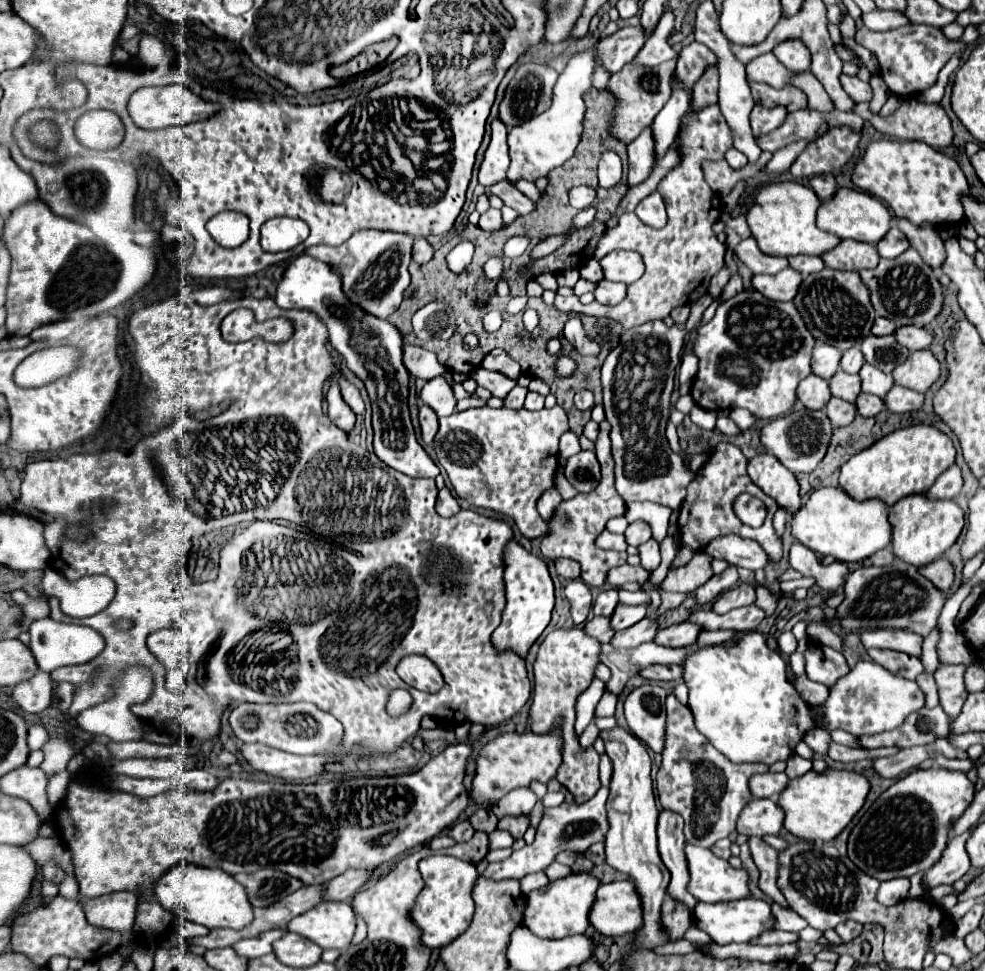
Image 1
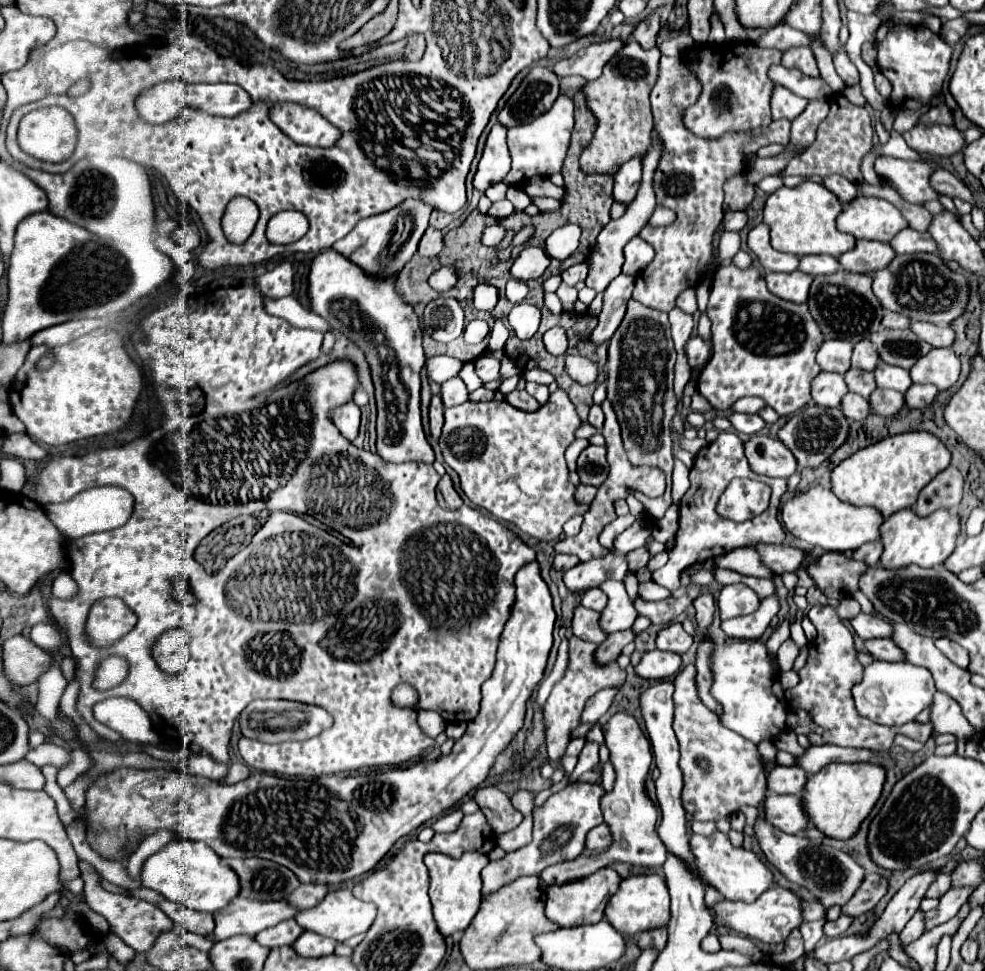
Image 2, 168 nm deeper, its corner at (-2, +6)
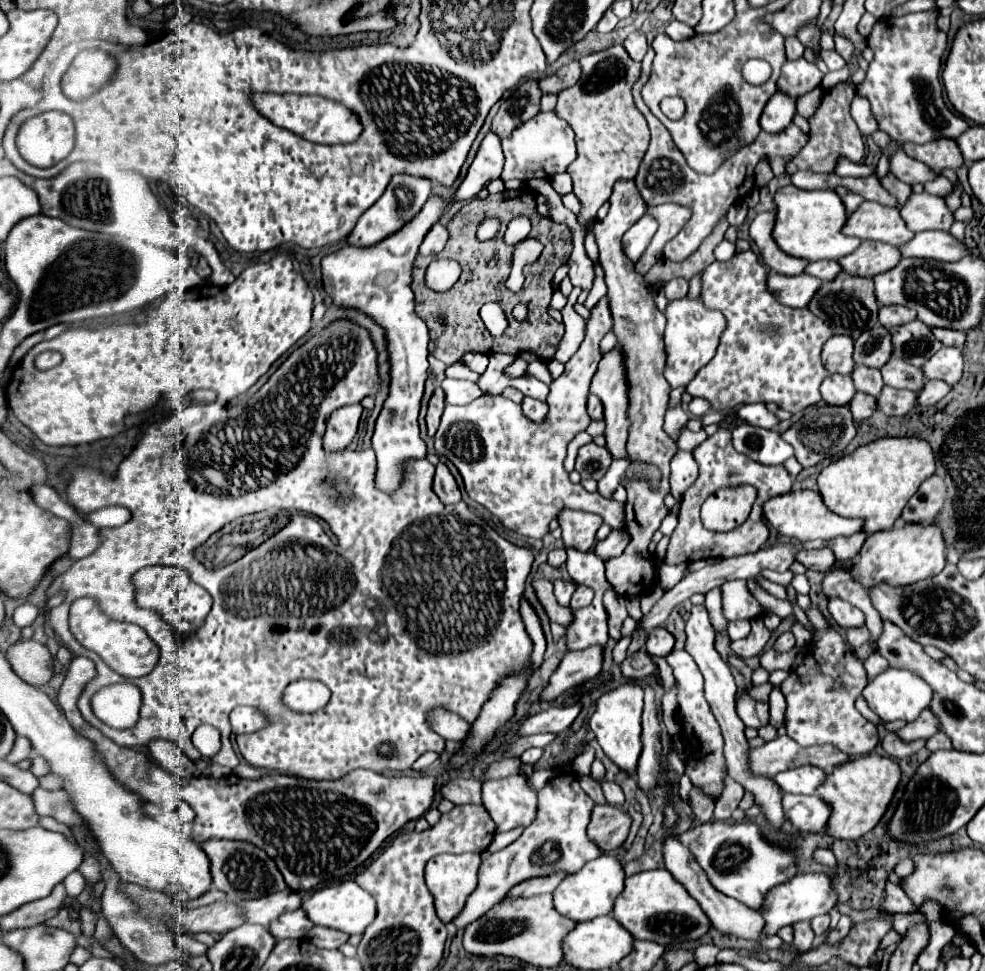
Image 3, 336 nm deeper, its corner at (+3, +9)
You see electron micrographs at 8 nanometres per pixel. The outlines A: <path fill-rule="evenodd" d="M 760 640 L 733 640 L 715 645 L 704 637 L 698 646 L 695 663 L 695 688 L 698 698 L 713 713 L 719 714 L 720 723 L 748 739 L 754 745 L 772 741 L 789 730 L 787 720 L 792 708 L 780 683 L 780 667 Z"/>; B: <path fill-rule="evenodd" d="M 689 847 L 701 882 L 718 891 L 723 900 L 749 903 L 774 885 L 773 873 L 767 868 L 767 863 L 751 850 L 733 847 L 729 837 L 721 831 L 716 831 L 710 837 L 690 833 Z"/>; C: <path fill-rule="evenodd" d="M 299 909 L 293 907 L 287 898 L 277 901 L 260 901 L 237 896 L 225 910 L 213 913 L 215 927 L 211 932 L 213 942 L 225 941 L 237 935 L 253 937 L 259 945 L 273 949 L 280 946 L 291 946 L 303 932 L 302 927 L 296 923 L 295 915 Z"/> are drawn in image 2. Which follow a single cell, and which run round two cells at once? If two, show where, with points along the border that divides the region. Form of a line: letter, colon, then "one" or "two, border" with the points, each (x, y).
A: two, border (714, 644), (708, 656), (710, 672), (709, 695), (718, 706), (719, 713)
B: one
C: two, border (294, 918), (284, 919), (272, 926), (268, 926), (260, 930), (254, 937)

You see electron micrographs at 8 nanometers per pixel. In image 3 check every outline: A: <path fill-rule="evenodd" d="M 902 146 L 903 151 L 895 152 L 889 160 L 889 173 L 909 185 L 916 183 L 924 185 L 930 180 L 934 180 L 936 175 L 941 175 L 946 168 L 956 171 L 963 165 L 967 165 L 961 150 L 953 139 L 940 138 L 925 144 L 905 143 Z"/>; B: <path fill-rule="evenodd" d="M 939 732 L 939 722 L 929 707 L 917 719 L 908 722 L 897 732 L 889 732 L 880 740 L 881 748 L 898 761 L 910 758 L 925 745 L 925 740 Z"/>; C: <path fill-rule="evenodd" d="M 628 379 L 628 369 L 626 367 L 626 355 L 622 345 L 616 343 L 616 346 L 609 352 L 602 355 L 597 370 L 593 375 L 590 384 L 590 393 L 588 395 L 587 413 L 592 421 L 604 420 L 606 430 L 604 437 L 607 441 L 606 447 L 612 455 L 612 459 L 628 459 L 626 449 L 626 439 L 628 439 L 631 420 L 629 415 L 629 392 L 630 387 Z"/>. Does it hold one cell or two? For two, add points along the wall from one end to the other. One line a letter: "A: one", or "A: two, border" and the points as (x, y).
A: two, border (903, 151), (911, 157), (918, 159), (935, 175)
B: two, border (896, 732), (904, 741), (912, 741), (919, 738), (924, 740)
C: two, border (590, 393), (594, 393), (602, 403), (604, 419)

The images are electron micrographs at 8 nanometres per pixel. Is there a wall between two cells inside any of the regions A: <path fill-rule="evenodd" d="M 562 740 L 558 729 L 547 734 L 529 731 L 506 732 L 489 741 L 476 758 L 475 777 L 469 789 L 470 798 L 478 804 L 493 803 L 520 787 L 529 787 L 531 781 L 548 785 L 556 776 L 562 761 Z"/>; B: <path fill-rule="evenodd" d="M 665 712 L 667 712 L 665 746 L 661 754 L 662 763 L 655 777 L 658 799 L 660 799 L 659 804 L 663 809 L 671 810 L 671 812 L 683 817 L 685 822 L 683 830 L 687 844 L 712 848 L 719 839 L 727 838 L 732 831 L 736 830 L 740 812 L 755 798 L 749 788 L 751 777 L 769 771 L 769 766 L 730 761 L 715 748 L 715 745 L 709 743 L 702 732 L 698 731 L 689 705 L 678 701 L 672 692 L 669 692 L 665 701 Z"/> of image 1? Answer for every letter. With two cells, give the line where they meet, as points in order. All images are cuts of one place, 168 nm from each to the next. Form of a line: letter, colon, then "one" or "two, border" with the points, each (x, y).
A: one
B: one

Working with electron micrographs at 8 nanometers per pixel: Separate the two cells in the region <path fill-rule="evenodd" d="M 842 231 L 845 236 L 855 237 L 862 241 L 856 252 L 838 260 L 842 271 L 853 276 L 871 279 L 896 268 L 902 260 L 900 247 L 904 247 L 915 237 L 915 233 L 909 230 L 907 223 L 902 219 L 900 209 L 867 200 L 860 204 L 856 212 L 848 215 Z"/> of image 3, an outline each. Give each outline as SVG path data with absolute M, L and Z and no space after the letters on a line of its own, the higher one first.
M867 200L860 204L856 212L848 215L842 231L845 236L861 241L882 242L897 249L915 237L915 233L909 230L902 219L900 209Z
M864 240L857 251L838 260L842 271L853 276L874 279L878 274L883 274L893 268L902 260L900 249L876 242Z

